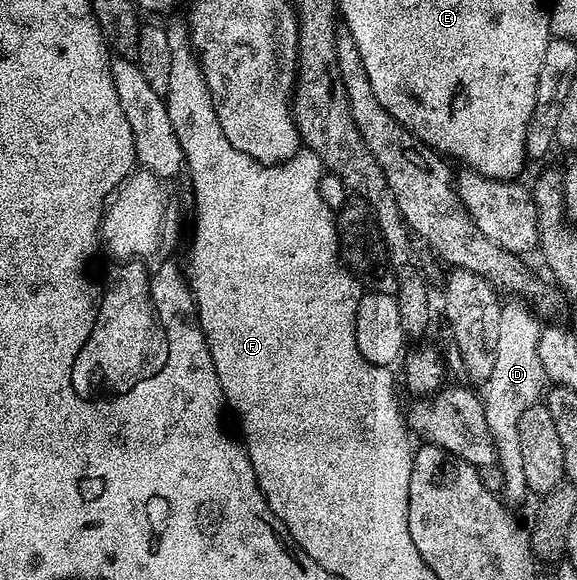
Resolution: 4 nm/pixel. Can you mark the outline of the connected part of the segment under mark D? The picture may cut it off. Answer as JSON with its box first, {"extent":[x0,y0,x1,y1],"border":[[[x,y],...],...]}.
{"extent":[482,301,546,485],"border":[[[508,301],[501,306],[498,321],[498,349],[494,349],[494,373],[490,373],[486,386],[482,391],[486,425],[490,425],[490,433],[494,437],[496,446],[496,463],[502,469],[505,484],[523,485],[526,473],[522,470],[522,448],[518,442],[518,421],[522,413],[530,409],[530,405],[541,402],[546,391],[546,380],[542,369],[542,360],[538,357],[538,339],[542,330],[542,319],[531,306],[524,303]]]}

